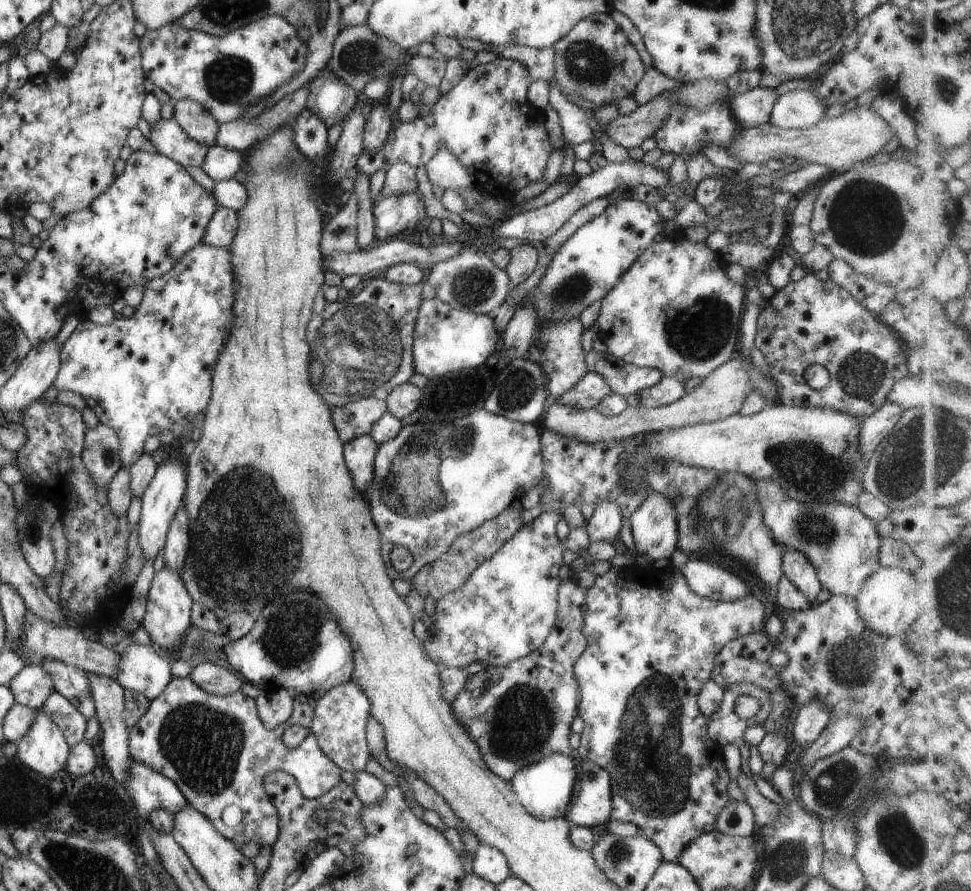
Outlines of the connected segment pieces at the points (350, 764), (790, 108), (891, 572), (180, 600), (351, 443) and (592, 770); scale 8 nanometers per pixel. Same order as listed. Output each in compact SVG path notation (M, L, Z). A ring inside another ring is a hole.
M352 680L344 684L339 684L314 700L314 716L310 730L316 735L318 746L324 751L324 754L332 762L335 762L342 770L350 772L360 772L365 770L367 760L371 754L367 747L365 730L368 719L370 718L369 710L370 699L364 694L364 691Z
M795 89L779 96L769 122L786 130L805 129L825 118L827 109L814 91Z
M880 566L874 574L871 574L855 596L857 609L865 625L879 635L894 636L906 632L906 629L919 617L922 610L936 609L939 604L939 583L928 585L918 582L916 577L901 568L886 568Z
M165 564L165 567L155 574L150 585L146 612L141 624L148 632L153 644L160 648L160 654L166 656L168 661L176 660L184 633L187 633L188 627L192 625L190 622L192 604L194 600L185 587L181 572L168 568Z
M371 433L346 441L343 445L346 466L351 472L354 486L363 496L374 476L374 459L378 445Z
M583 760L580 792L564 818L576 826L598 826L610 820L612 783L609 772L595 762Z

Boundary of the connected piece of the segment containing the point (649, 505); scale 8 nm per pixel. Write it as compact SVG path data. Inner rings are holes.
M653 494L630 517L635 550L650 562L671 558L679 534L673 501L663 494Z

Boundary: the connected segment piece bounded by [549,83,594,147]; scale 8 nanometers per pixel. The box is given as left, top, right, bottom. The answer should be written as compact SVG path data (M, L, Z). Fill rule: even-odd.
M551 83L549 88L549 106L559 112L561 127L566 137L567 144L572 147L594 136L588 122L593 116L590 109L585 109L567 101L560 92L561 88L556 83Z

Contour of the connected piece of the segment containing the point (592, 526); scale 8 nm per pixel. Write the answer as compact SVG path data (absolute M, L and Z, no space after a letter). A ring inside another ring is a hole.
M602 499L596 506L593 516L587 520L585 529L591 542L614 542L620 536L623 525L623 512L621 508L610 499Z

